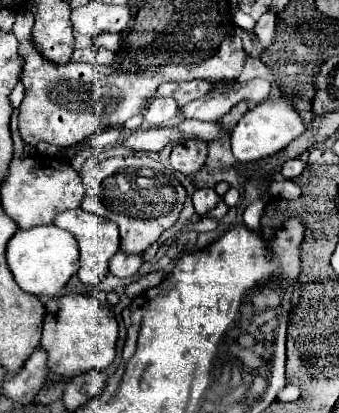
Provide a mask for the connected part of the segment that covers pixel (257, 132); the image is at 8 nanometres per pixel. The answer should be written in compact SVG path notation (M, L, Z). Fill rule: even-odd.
M266 99L258 103L254 109L246 111L244 117L238 121L238 125L232 131L232 153L240 163L250 163L250 161L260 161L266 159L280 149L284 149L288 143L292 143L296 137L304 133L304 123L290 99Z

